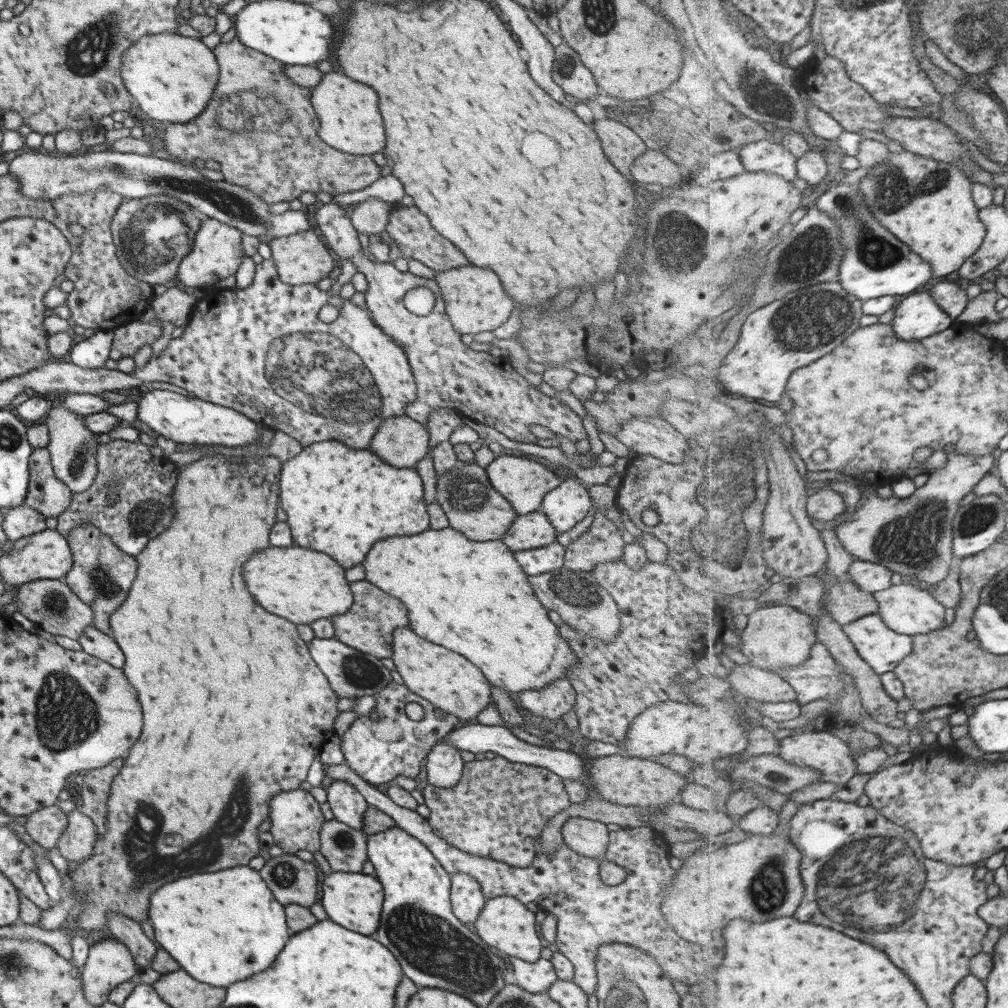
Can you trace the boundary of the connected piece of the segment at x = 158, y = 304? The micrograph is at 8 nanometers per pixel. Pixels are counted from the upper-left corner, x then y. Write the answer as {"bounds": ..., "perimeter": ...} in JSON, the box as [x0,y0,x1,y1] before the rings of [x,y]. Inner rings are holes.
{"bounds":[149,284,196,327],"perimeter":[[[170,284],[165,292],[157,299],[152,299],[149,305],[160,321],[167,320],[175,327],[184,327],[196,301],[192,295],[181,291],[180,285]]]}

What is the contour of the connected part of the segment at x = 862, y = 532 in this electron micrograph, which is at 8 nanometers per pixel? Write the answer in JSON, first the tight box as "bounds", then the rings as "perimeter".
{"bounds":[835,454,997,586],"perimeter":[[[997,454],[951,456],[951,460],[943,468],[930,472],[928,481],[906,498],[898,498],[894,495],[885,499],[880,498],[877,496],[877,485],[863,483],[867,502],[846,522],[835,524],[837,536],[847,551],[857,560],[876,562],[900,574],[920,569],[923,572],[921,585],[937,586],[949,575],[949,570],[956,562],[953,552],[953,519],[959,512],[959,502],[969,492],[975,490],[975,486],[985,478],[985,474],[994,471],[996,463]]]}

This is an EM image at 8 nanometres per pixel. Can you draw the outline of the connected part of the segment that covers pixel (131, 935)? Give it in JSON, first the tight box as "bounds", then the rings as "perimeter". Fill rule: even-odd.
{"bounds":[105,912,155,968],"perimeter":[[[107,912],[105,926],[111,936],[125,944],[137,967],[149,968],[151,958],[155,956],[155,944],[145,936],[137,922],[115,912]]]}

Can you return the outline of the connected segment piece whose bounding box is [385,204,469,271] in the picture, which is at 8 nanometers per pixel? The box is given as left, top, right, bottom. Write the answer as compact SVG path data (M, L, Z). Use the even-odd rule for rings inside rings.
M394 204L389 208L385 231L397 243L402 257L406 260L418 260L433 271L444 271L450 268L469 265L465 256L446 238L443 238L429 222L429 219L418 208Z

